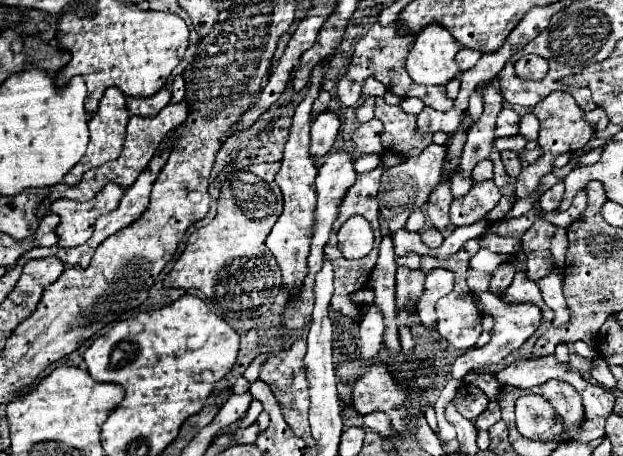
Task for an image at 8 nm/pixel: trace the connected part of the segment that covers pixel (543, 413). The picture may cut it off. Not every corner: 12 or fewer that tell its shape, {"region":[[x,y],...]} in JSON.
{"region":[[537,395],[515,405],[517,429],[529,439],[553,439],[551,405]]}

